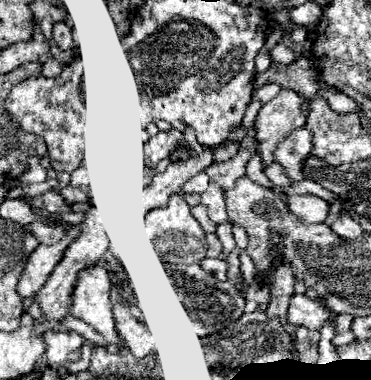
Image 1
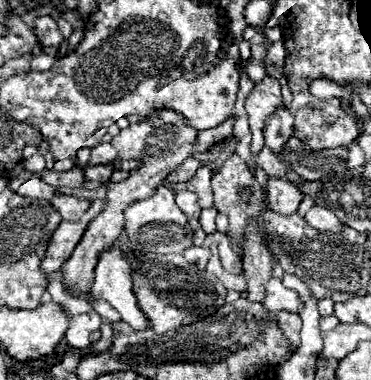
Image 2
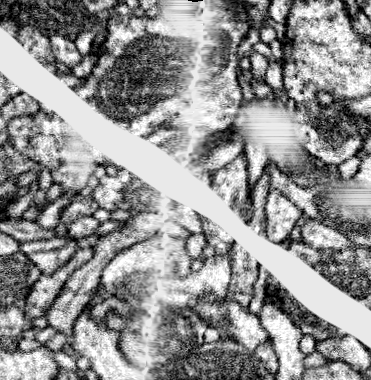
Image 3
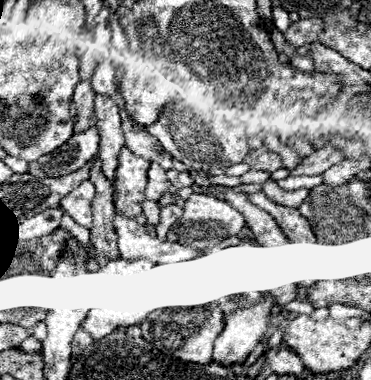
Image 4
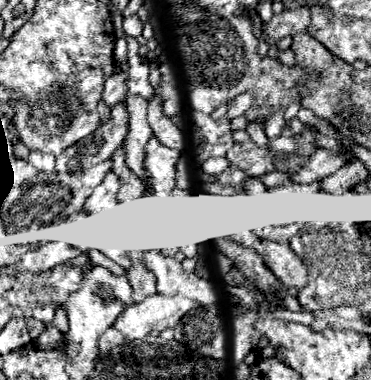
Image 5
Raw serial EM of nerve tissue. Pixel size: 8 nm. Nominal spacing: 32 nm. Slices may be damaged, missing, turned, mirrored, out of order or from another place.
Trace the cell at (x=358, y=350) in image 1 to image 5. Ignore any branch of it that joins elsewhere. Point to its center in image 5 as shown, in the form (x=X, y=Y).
(x=46, y=365)

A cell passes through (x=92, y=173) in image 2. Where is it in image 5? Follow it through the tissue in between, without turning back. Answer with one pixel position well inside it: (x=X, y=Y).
(x=233, y=177)

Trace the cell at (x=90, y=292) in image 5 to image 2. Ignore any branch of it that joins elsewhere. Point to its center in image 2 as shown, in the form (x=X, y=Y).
(x=296, y=377)

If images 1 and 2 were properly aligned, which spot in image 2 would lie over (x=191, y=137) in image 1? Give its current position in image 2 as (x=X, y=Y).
(x=174, y=125)

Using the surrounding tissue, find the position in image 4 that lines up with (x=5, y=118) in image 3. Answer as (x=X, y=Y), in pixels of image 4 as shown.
(x=348, y=72)

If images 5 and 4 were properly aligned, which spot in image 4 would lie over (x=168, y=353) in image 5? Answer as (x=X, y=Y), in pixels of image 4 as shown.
(x=136, y=351)

